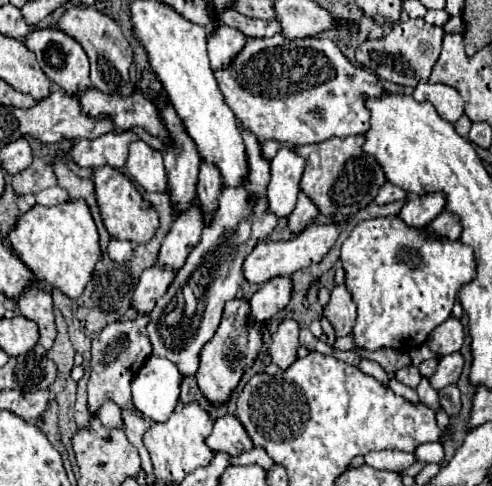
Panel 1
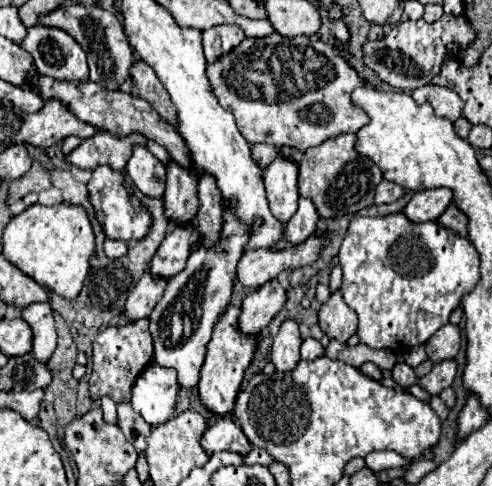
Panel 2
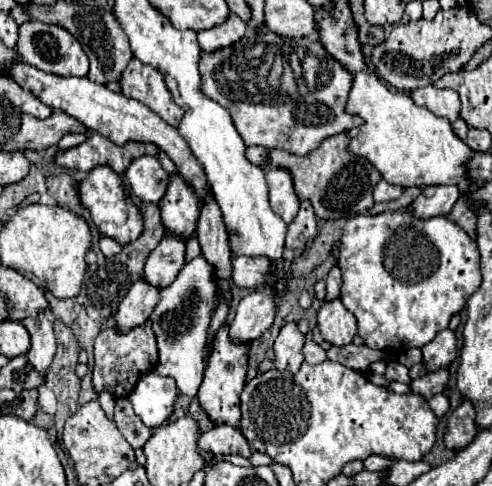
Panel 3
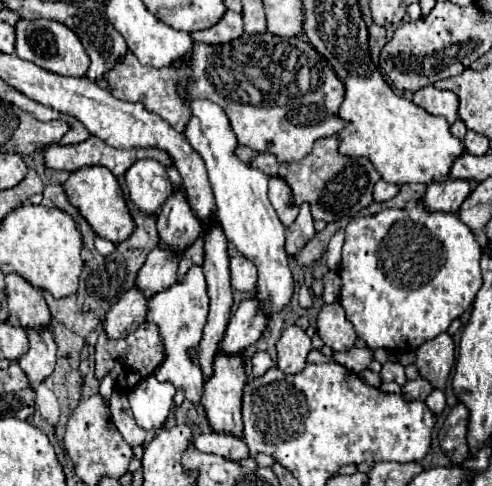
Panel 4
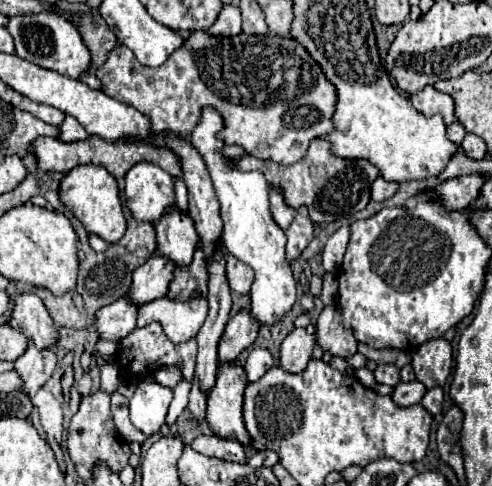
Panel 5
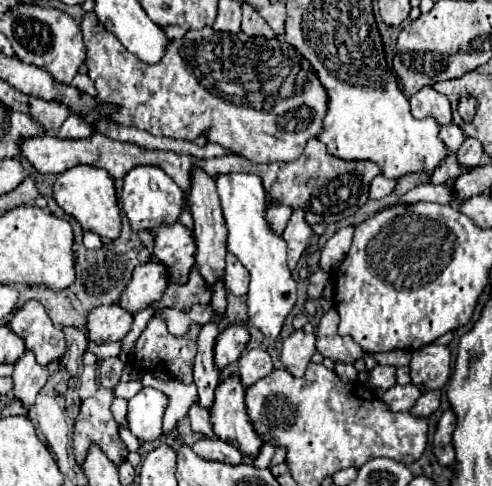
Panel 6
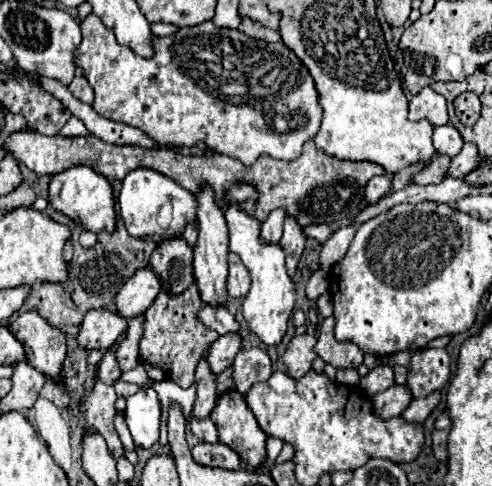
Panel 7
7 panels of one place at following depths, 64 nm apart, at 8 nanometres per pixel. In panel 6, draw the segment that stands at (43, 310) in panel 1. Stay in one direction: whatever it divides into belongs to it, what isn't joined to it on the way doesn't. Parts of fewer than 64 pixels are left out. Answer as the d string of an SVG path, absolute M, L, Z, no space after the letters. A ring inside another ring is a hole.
M26 352L16 364L14 364L14 390L12 396L18 398L24 406L32 406L38 392L48 380L48 366L40 366L32 352Z

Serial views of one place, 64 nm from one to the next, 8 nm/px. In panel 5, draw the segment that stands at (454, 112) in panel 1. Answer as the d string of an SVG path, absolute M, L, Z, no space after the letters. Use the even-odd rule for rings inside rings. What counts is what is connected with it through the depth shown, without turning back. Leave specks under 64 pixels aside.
M426 86L422 92L418 94L412 94L412 106L424 114L424 116L434 116L434 114L440 114L444 118L444 124L452 124L456 118L454 118L454 102L448 94L444 92L438 92L436 88L432 86Z

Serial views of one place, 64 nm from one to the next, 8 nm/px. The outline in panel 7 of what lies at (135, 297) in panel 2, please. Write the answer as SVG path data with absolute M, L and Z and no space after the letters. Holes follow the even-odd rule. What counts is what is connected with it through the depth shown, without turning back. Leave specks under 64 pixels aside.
M92 310L84 316L76 340L82 350L96 350L96 348L106 350L116 342L116 338L126 328L128 328L128 320L120 318L116 312Z

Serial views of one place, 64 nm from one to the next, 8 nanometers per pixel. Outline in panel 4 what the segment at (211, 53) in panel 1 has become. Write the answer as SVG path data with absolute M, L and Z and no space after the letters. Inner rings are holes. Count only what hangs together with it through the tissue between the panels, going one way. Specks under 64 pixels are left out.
M226 10L216 26L200 30L200 32L192 32L190 35L192 40L198 40L198 42L222 44L222 42L230 42L238 38L240 34L242 34L242 16L238 12Z

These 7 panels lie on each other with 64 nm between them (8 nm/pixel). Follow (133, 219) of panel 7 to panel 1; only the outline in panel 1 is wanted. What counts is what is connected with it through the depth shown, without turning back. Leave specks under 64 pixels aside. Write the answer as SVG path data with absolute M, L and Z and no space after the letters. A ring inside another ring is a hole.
M138 140L130 144L130 156L126 162L130 176L146 190L146 192L164 192L166 190L166 170L162 162L162 154L146 146L146 142Z

